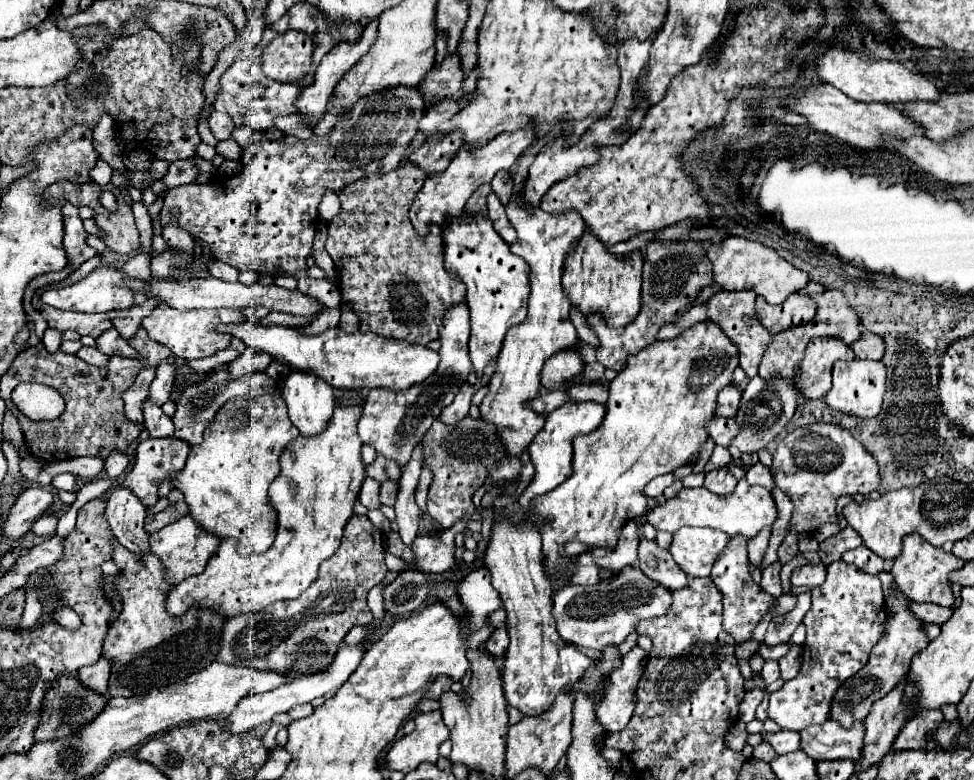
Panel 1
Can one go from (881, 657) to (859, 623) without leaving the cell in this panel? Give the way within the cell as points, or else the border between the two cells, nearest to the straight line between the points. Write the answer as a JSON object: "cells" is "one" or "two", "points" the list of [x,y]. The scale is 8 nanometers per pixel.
{"cells":"two","points":[[838,691],[840,685],[846,679],[852,678],[856,673],[860,672],[860,669],[866,666],[872,649],[880,640],[887,619],[885,601]]}

